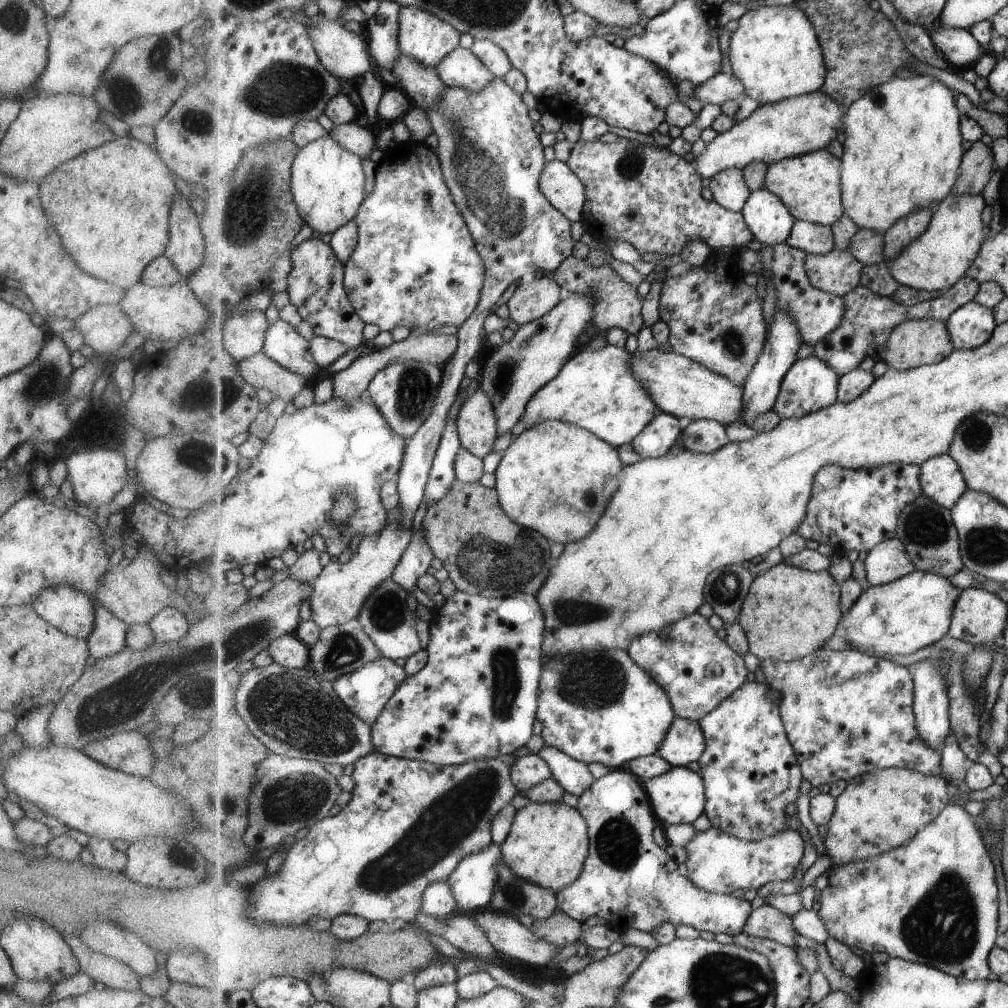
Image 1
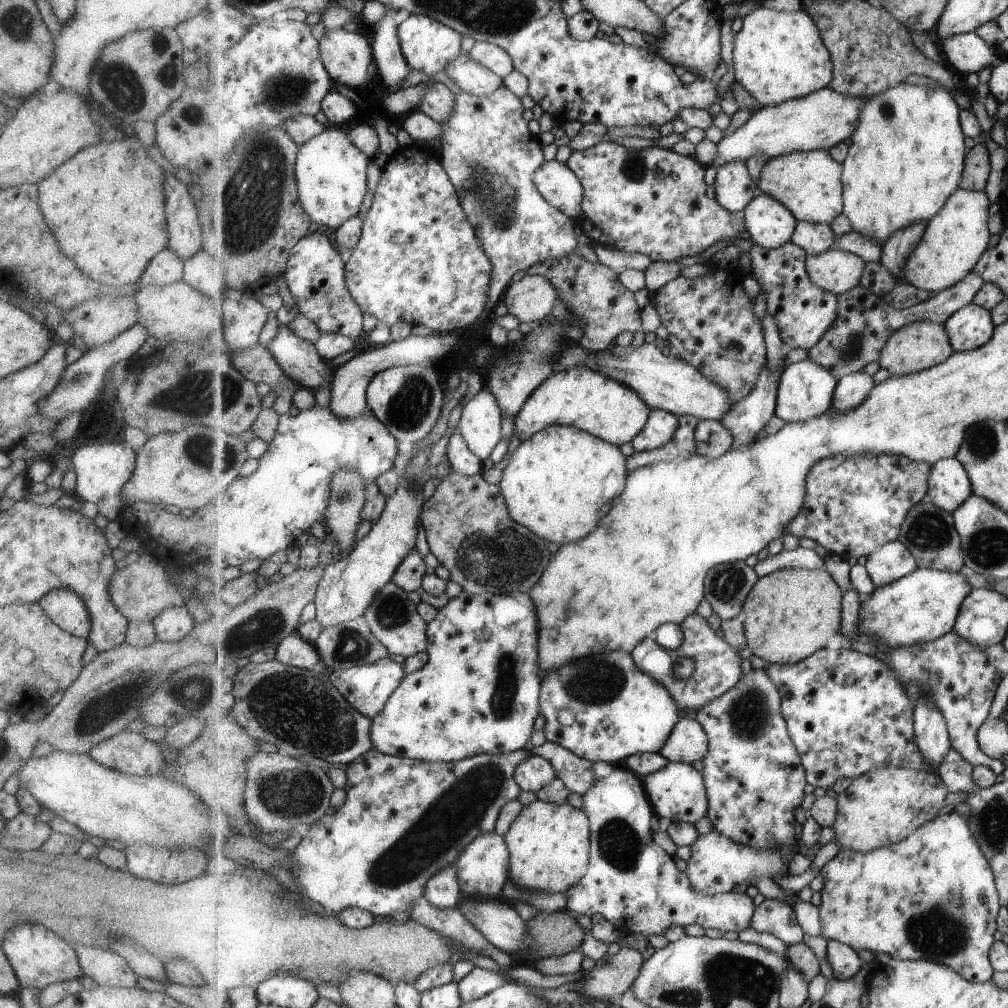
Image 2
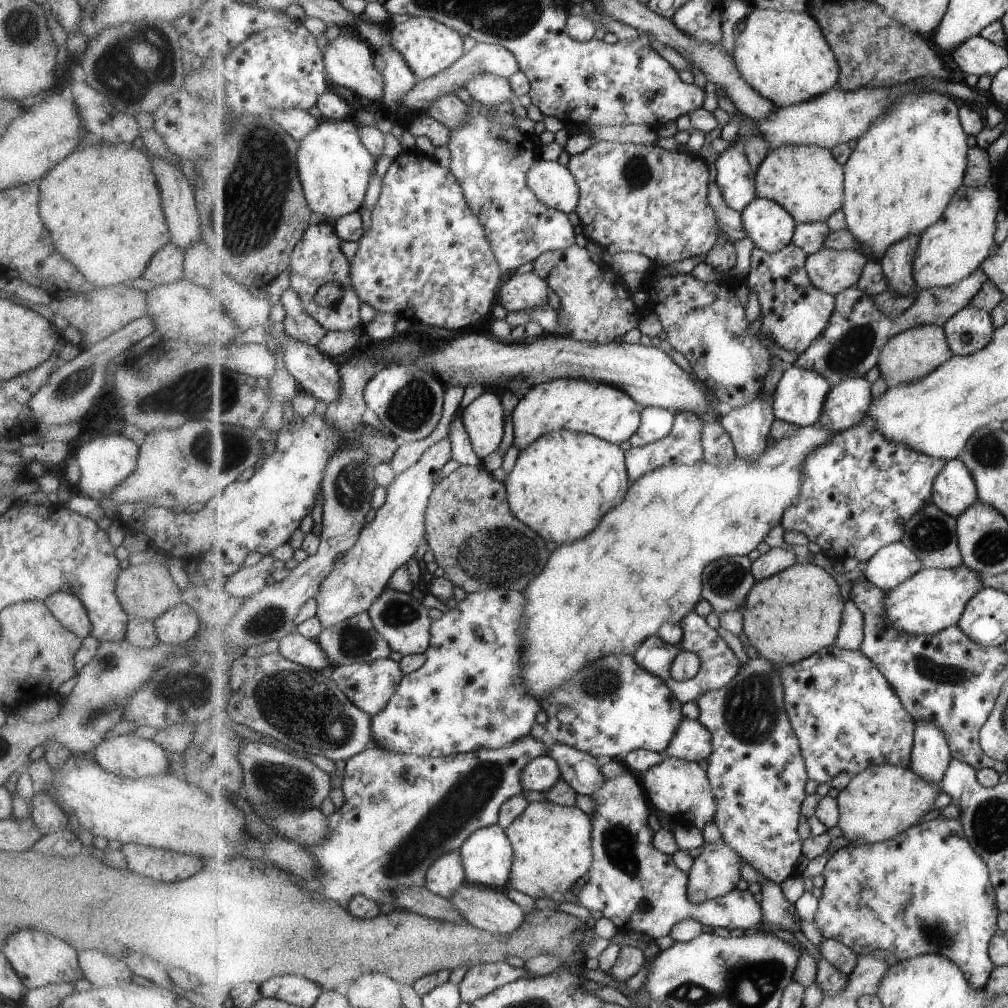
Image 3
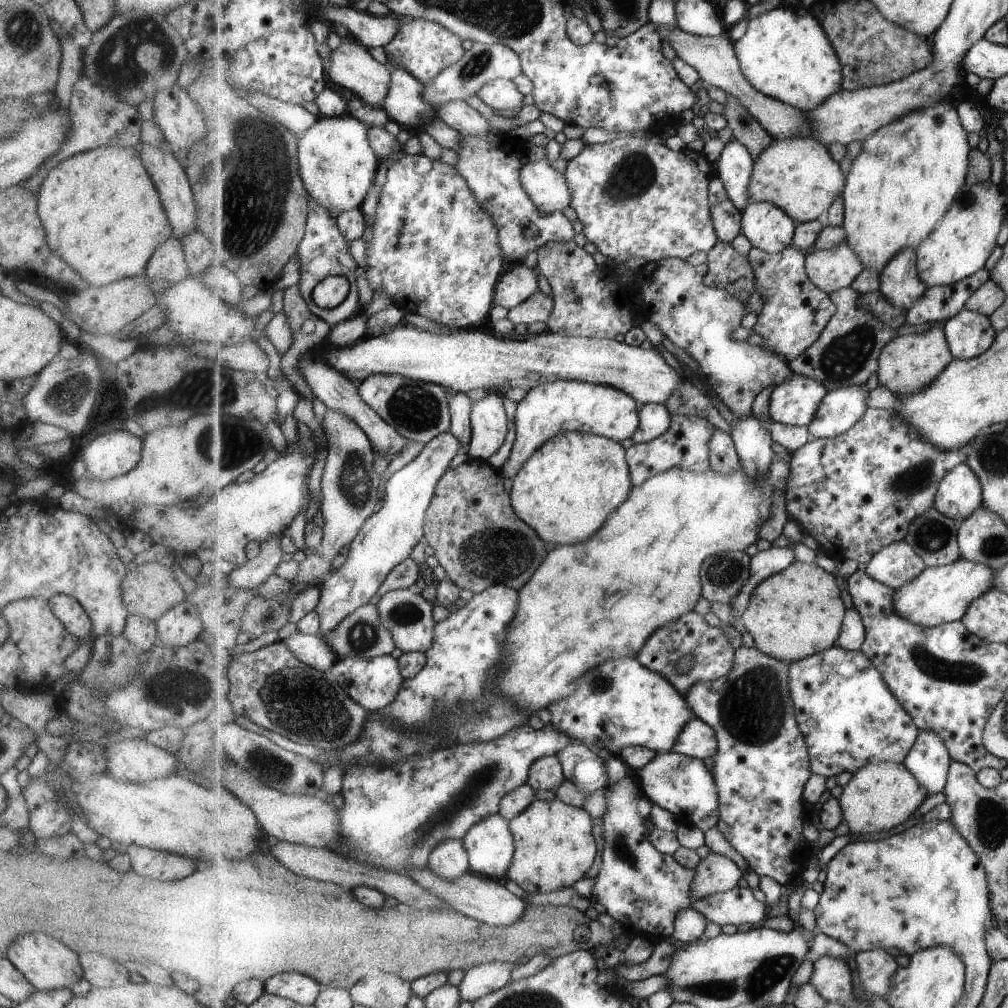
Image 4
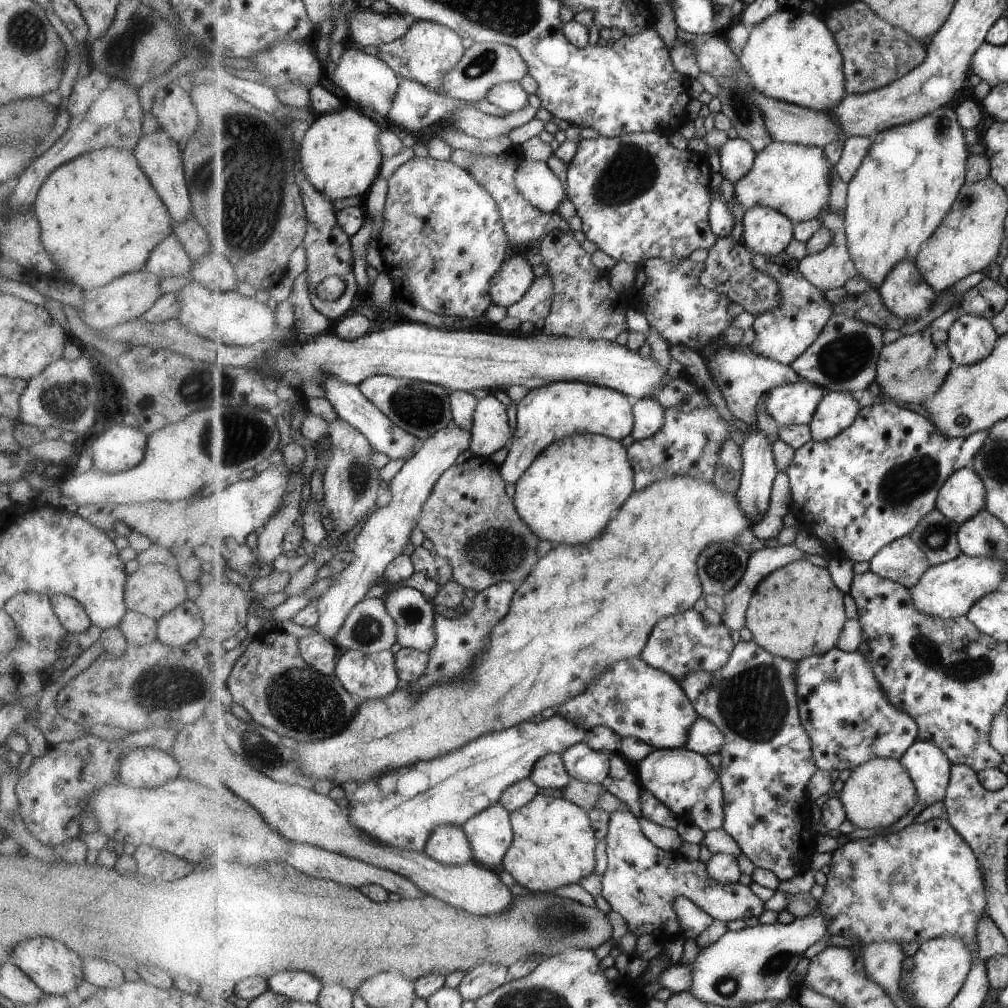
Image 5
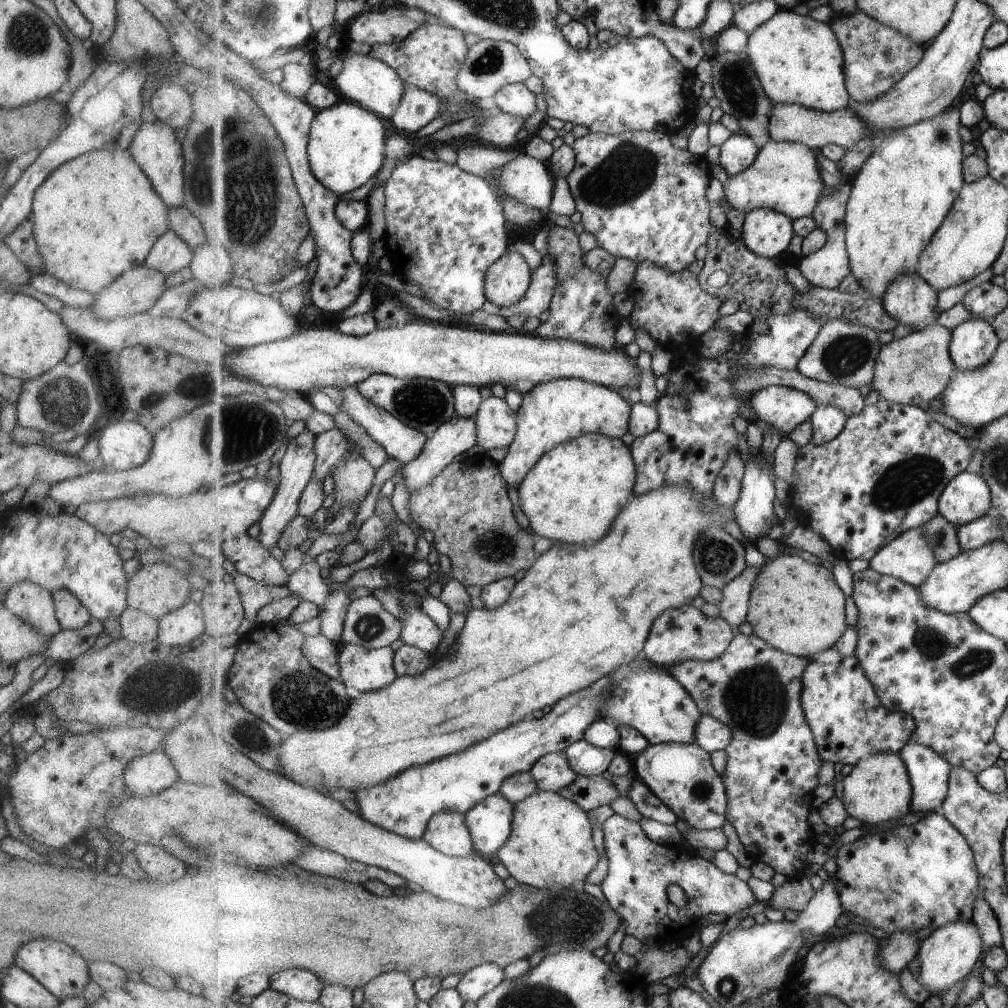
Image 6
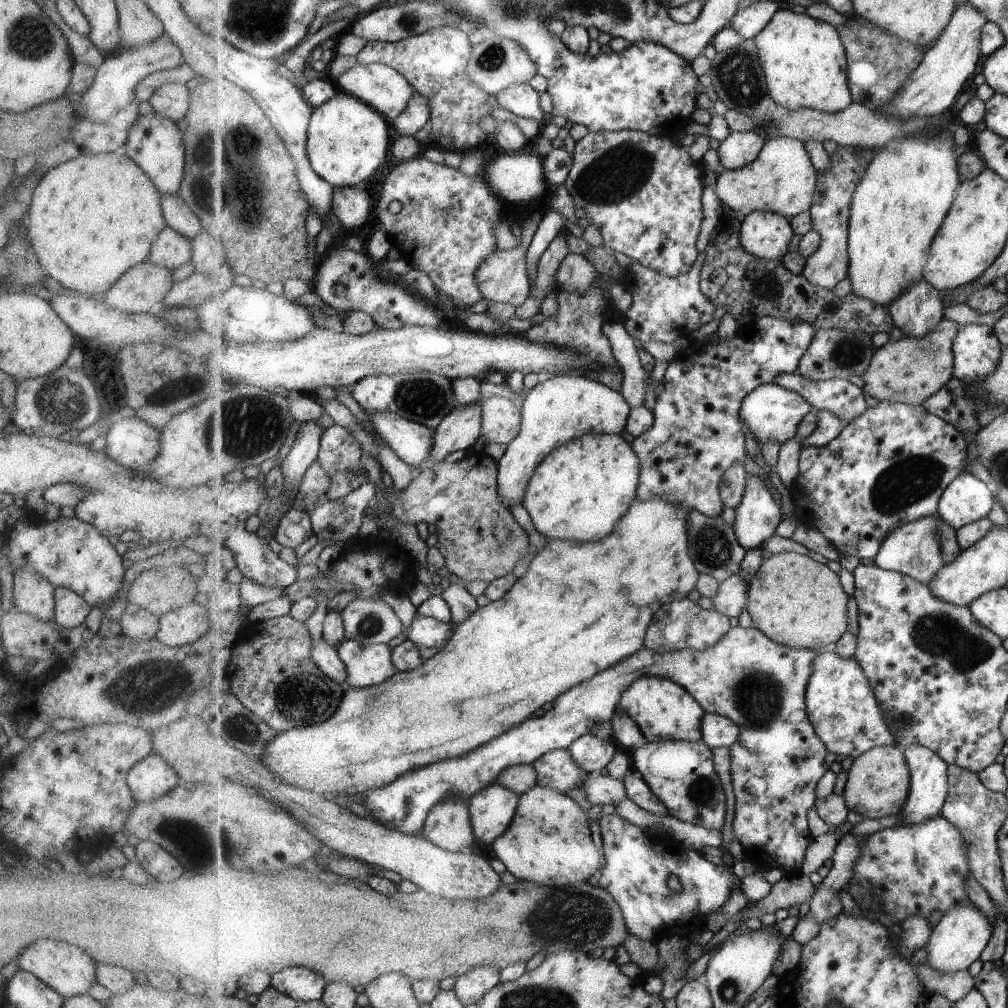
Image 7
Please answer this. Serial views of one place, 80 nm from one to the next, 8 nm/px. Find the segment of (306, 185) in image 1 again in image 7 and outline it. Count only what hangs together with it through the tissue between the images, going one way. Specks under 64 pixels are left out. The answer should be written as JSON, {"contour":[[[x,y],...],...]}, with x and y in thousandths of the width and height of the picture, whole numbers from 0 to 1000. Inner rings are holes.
{"contour":[[[336,88],[330,97],[312,106],[306,123],[306,156],[311,169],[331,187],[364,180],[388,154],[390,140],[386,137],[386,122],[367,103]]]}

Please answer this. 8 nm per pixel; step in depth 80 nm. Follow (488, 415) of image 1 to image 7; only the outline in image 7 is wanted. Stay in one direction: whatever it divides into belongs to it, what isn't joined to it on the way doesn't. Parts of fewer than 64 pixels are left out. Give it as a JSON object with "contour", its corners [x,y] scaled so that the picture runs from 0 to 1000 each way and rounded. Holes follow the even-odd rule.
{"contour":[[[489,392],[478,399],[478,437],[481,440],[508,439],[518,424],[518,402]]]}

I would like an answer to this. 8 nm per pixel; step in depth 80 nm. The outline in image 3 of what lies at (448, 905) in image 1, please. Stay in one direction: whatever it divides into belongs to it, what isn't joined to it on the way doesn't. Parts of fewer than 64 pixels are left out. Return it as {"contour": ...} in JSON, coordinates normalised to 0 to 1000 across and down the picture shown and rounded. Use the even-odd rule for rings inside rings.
{"contour":[[[457,843],[442,845],[425,863],[423,880],[439,891],[450,890],[453,882],[463,875]]]}

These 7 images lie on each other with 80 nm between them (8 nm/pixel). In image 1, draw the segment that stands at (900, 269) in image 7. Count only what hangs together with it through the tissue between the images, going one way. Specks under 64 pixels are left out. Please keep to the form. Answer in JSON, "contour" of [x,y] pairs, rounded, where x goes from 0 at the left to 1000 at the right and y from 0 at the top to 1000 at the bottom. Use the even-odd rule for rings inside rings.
{"contour":[[[917,73],[902,78],[888,75],[843,103],[837,121],[837,154],[834,157],[839,212],[854,227],[878,232],[891,218],[908,209],[930,208],[953,175],[952,165],[957,153],[953,114],[947,103],[947,93],[932,79]]]}

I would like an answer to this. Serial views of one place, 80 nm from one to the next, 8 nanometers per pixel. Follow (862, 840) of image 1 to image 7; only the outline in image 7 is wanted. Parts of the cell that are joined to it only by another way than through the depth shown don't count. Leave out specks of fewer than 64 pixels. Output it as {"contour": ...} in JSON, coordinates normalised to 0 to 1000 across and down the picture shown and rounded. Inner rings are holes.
{"contour":[[[892,738],[888,740],[878,739],[862,743],[846,754],[836,785],[842,804],[856,809],[858,813],[876,812],[876,810],[890,810],[895,808],[903,782],[905,781],[905,766],[898,745],[899,742]]]}

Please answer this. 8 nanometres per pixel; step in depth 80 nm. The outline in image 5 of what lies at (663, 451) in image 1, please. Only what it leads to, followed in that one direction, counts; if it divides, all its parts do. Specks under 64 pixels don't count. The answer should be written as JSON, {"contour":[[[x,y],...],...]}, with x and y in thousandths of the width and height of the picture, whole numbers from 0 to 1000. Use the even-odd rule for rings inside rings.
{"contour":[[[651,396],[634,397],[628,405],[631,412],[629,438],[640,437],[654,430],[662,419],[662,407]]]}

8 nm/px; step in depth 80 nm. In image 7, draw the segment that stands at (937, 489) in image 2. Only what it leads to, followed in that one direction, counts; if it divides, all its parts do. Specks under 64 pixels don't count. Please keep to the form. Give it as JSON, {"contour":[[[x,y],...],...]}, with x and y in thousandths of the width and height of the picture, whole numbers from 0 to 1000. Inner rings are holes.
{"contour":[[[953,469],[933,494],[931,510],[935,516],[952,525],[978,513],[987,502],[987,490],[977,478],[963,469]]]}

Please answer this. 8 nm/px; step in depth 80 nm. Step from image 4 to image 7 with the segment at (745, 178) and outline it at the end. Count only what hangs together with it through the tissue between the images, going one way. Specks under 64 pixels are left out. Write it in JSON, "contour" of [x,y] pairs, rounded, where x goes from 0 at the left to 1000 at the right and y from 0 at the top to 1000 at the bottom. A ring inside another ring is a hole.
{"contour":[[[751,129],[726,130],[711,148],[714,163],[723,169],[741,165],[751,159],[759,142]]]}

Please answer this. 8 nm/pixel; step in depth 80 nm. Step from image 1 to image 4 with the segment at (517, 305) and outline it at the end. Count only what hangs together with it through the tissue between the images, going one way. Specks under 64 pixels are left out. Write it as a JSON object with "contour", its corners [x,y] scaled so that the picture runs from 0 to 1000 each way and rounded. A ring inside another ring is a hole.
{"contour":[[[519,260],[504,264],[492,284],[490,302],[505,309],[527,296],[535,286],[533,270],[523,266]]]}

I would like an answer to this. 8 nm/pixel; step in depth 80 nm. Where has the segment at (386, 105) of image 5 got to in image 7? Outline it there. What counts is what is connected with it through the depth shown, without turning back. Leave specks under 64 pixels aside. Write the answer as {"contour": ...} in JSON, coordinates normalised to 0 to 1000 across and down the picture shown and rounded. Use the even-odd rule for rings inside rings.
{"contour":[[[355,62],[350,67],[338,74],[333,79],[333,83],[337,89],[367,103],[388,122],[405,106],[406,100],[410,97],[413,90],[400,73],[389,65],[380,63],[361,64]]]}

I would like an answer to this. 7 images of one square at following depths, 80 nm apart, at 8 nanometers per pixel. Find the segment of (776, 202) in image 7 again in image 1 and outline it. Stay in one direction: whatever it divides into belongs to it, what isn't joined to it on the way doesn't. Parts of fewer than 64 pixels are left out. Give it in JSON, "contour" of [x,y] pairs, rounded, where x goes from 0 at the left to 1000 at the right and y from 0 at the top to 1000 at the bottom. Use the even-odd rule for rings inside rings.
{"contour":[[[820,148],[767,162],[761,170],[759,187],[774,194],[791,219],[826,224],[839,212],[835,190],[835,159]]]}

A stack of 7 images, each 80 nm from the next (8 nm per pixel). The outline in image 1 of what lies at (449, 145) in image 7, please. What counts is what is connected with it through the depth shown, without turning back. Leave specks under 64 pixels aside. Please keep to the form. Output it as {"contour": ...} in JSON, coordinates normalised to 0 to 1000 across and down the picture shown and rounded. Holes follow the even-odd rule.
{"contour":[[[402,6],[397,10],[397,51],[424,67],[434,67],[438,61],[455,46],[457,34],[456,30],[430,13]]]}

